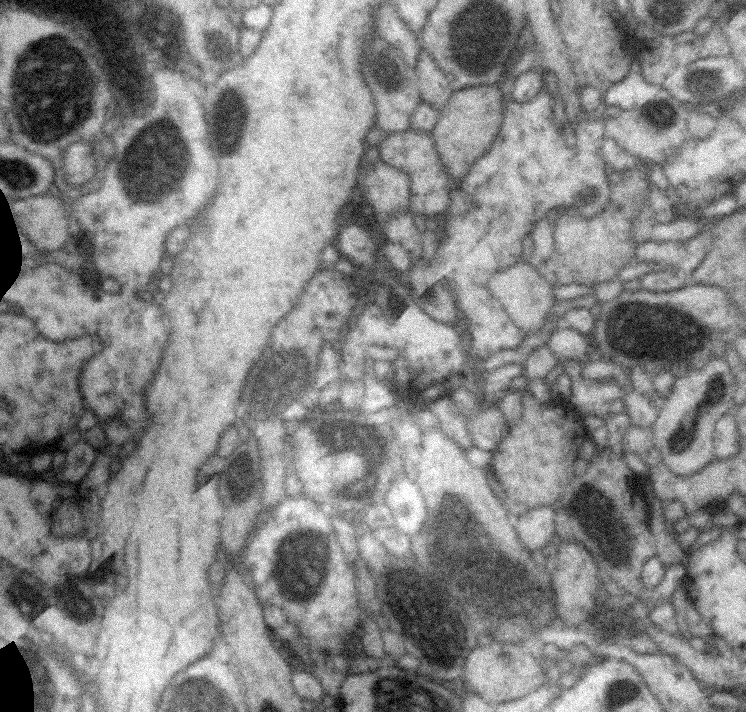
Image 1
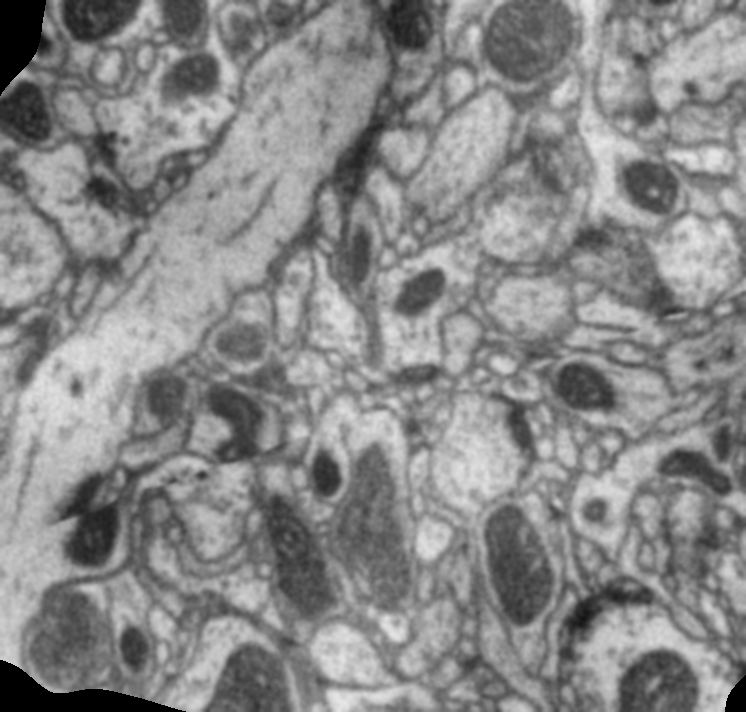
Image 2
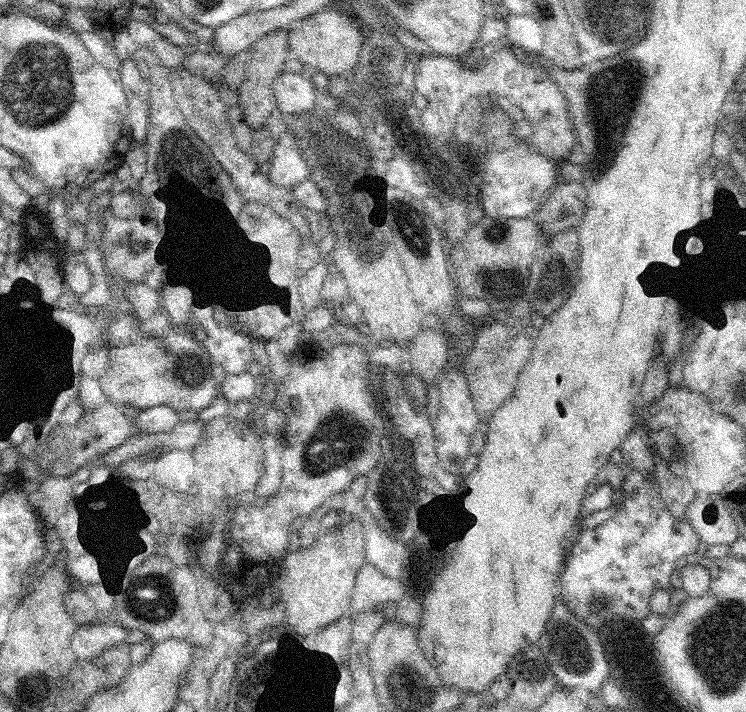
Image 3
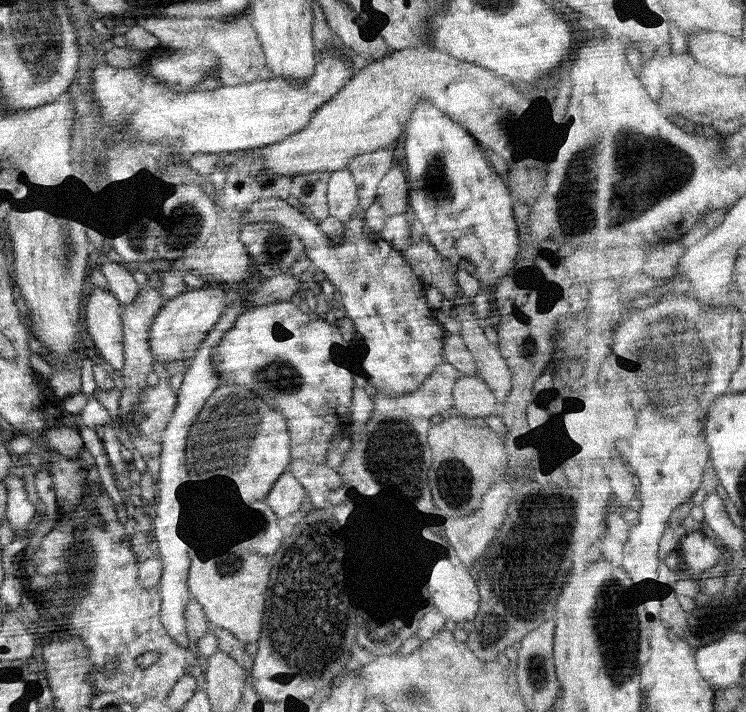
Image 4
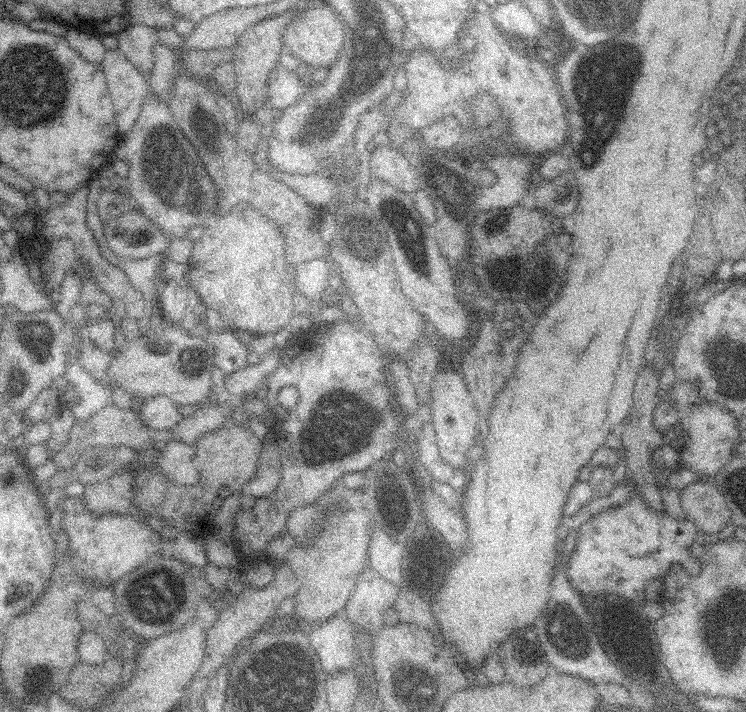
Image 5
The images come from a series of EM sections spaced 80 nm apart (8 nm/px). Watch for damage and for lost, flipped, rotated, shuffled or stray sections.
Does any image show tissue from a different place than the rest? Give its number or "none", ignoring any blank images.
4

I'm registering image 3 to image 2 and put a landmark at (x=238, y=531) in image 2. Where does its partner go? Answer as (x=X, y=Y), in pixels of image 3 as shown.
(x=471, y=135)

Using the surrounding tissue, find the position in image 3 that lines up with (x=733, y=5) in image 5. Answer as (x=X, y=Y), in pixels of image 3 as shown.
(x=745, y=21)

